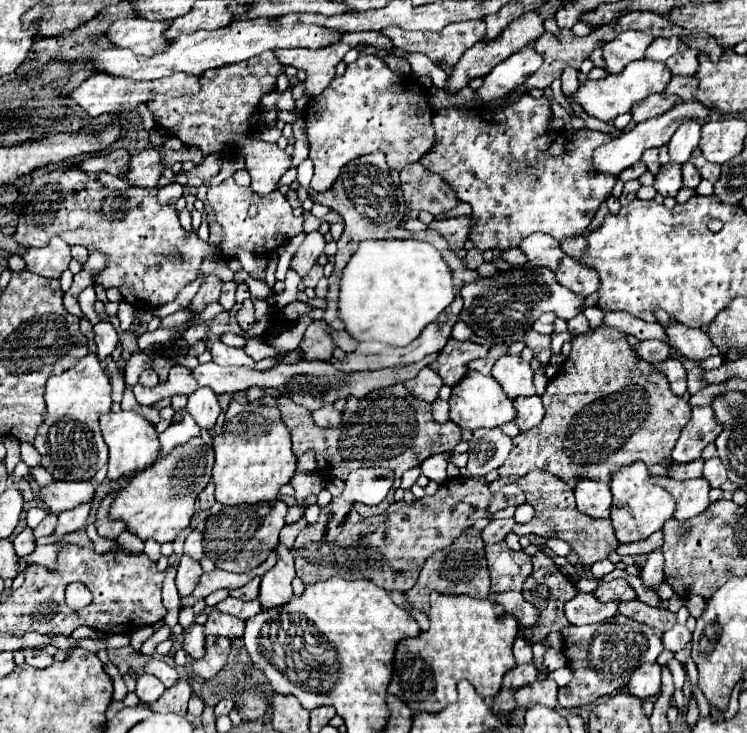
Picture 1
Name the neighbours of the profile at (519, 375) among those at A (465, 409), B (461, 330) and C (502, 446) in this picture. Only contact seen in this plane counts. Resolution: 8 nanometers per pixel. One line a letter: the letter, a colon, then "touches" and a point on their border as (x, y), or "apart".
A: touches (500, 386)
B: apart
C: apart

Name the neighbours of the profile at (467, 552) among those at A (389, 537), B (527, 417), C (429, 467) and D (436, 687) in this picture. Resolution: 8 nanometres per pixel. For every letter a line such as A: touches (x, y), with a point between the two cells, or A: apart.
A: touches (432, 554)
B: apart
C: apart
D: touches (453, 594)

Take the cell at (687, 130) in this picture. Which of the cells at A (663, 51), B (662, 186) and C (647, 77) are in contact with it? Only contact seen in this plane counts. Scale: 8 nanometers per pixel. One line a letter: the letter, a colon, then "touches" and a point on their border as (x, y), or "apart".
A: apart
B: touches (675, 161)
C: apart

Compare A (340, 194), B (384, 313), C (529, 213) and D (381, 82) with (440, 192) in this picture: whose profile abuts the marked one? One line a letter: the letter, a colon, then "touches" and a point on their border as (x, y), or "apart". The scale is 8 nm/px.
A: touches (402, 191)
B: apart
C: touches (442, 177)
D: touches (410, 163)

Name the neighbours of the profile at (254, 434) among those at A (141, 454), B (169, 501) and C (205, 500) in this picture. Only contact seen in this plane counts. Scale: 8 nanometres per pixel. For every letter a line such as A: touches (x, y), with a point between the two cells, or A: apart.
A: apart
B: touches (213, 463)
C: touches (213, 490)

